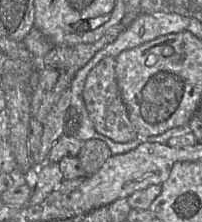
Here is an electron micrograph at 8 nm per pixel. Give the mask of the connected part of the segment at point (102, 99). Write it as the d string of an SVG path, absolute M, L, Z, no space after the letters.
M106 57L89 72L83 89L83 99L94 129L99 134L115 142L126 143L139 136L130 121L126 105L118 87L115 66L116 58Z

